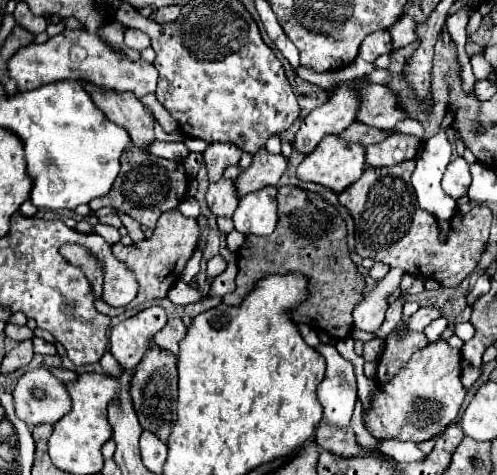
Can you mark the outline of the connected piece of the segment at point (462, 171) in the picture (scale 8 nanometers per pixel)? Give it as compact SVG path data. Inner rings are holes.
M460 156L456 160L452 160L444 172L442 178L442 188L448 196L452 196L454 200L458 200L460 196L466 196L468 188L470 188L470 170L468 170L468 162Z

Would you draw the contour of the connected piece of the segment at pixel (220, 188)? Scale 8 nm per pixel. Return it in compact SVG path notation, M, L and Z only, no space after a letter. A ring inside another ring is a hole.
M222 178L216 184L210 184L210 188L206 192L206 204L214 216L232 218L232 214L238 206L236 192L234 192L234 180Z

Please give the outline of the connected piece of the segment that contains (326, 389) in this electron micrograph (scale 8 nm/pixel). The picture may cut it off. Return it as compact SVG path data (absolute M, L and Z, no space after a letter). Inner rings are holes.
M320 344L316 346L316 352L326 360L326 376L318 386L318 400L324 406L324 420L336 426L350 426L350 416L356 402L354 368L332 344Z

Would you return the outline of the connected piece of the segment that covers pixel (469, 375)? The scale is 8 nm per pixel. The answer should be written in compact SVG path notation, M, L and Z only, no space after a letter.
M472 366L467 367L462 371L461 382L466 389L469 389L479 378L481 368L477 369Z

